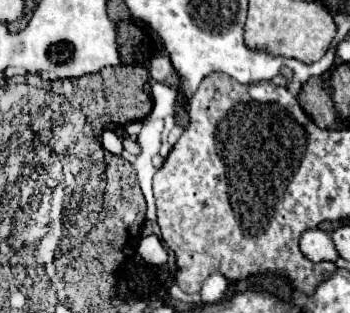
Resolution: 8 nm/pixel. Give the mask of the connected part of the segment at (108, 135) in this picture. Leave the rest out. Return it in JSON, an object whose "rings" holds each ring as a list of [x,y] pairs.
{"rings":[[[105,131],[101,143],[103,143],[103,149],[107,149],[113,155],[121,155],[121,151],[123,151],[123,143],[113,131]]]}

